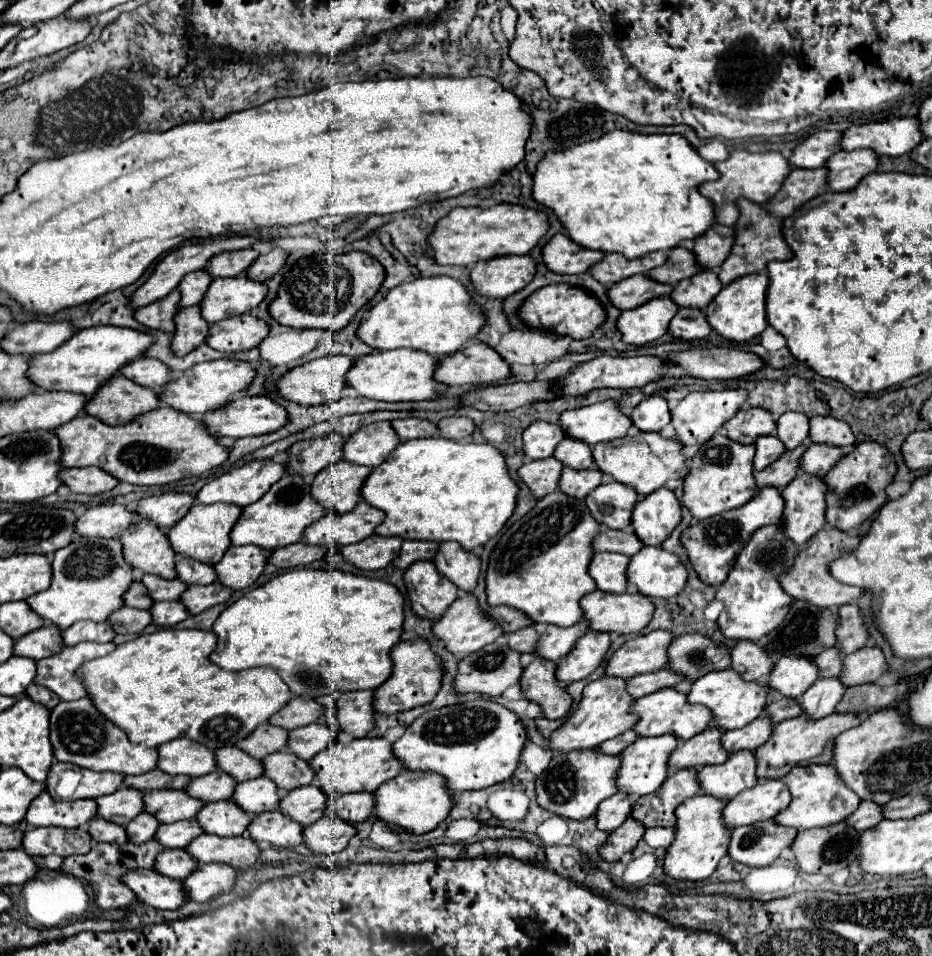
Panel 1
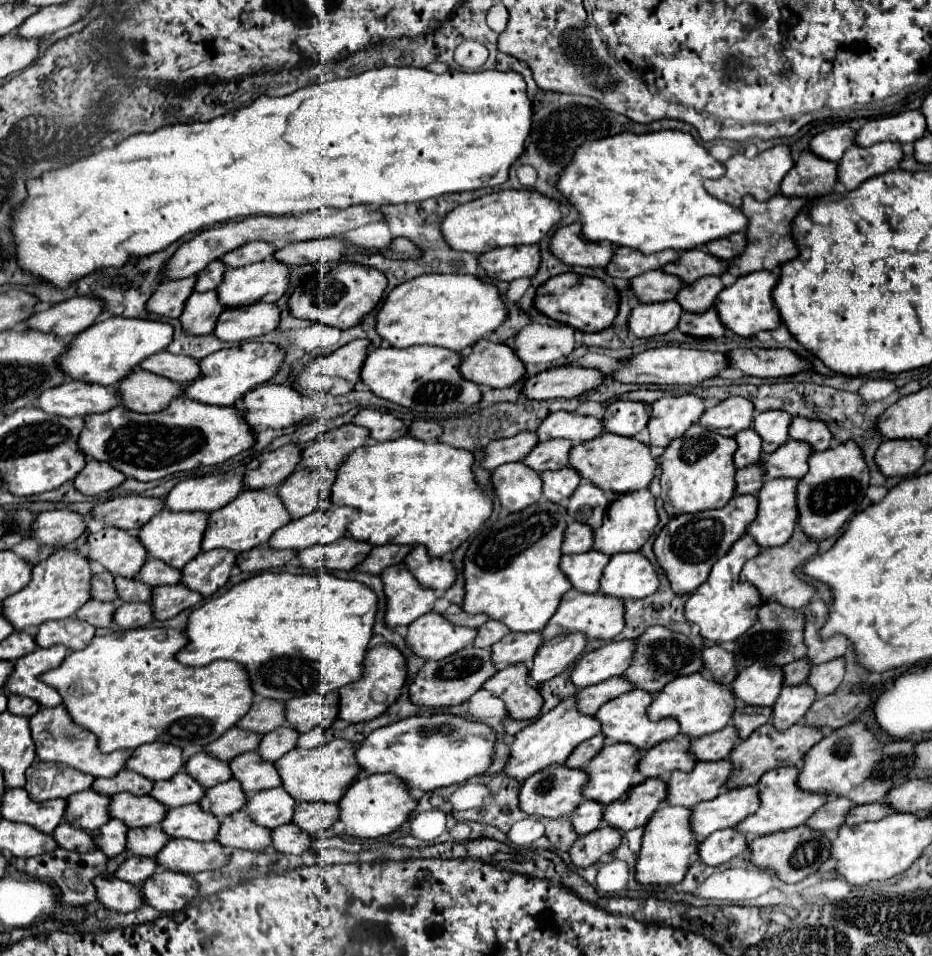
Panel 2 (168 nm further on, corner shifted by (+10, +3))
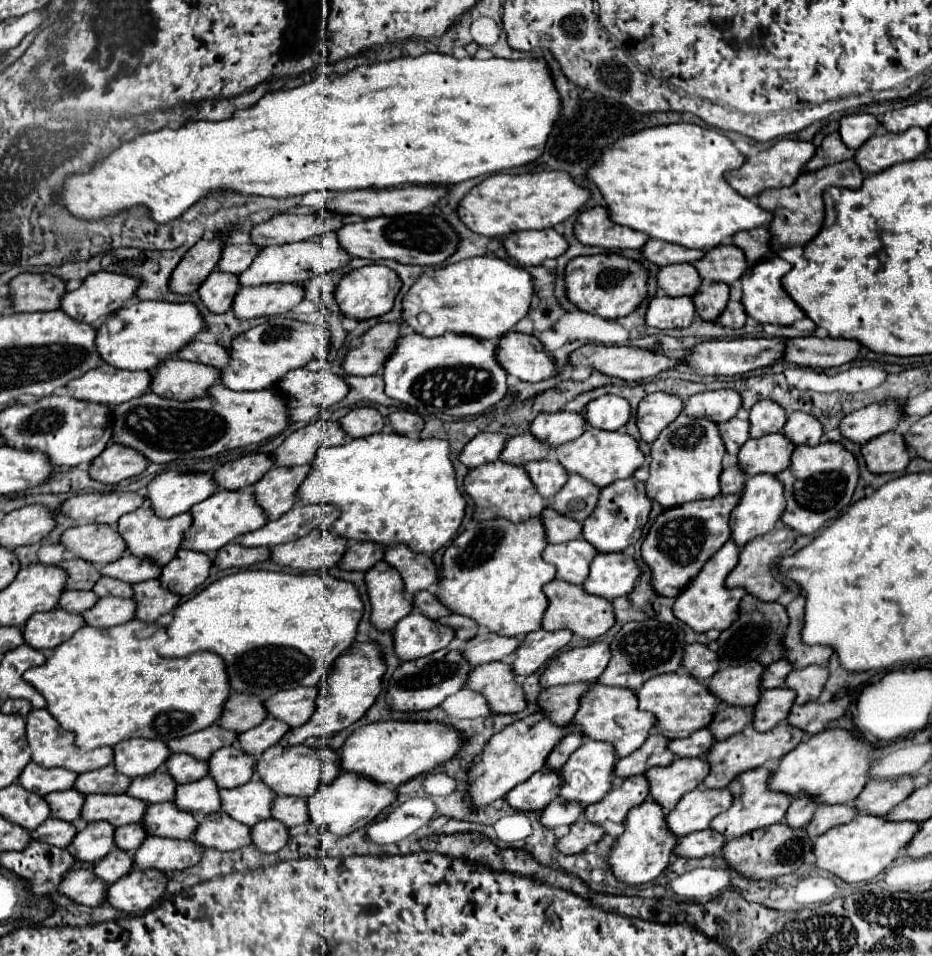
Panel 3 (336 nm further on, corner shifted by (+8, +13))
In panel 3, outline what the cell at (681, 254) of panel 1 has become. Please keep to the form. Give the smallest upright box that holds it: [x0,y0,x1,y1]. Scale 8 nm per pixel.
[692,243,748,285]

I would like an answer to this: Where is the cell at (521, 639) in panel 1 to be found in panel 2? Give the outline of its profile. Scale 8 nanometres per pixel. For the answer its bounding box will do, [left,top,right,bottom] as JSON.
[474,621,508,649]

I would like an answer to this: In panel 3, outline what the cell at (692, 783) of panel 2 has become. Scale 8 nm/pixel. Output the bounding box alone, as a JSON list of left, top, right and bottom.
[646,757,710,811]

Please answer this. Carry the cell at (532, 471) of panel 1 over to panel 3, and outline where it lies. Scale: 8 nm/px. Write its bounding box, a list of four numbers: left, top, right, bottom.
[464,459,546,523]

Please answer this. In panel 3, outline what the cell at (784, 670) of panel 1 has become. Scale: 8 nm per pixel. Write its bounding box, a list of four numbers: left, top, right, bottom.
[708,661,764,705]

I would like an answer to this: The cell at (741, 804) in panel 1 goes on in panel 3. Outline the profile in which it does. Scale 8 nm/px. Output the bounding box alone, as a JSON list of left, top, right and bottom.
[668,789,734,837]

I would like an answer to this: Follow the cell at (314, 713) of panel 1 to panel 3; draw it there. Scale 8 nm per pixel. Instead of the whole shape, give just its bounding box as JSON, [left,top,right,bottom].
[220,693,268,733]

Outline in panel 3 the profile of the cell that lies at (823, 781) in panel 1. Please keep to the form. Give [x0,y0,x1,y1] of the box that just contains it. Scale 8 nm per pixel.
[710,767,794,839]

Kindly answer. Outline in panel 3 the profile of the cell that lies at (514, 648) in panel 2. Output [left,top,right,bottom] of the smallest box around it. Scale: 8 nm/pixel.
[462,631,520,667]

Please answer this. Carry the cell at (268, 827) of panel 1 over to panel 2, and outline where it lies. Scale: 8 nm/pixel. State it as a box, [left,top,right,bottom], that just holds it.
[216,811,272,851]

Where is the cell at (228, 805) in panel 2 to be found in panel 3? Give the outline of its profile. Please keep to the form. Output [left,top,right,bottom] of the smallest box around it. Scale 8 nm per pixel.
[174,775,222,815]

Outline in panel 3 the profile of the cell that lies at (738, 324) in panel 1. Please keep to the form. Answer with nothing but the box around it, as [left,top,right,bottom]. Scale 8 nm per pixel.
[742,255,804,325]

